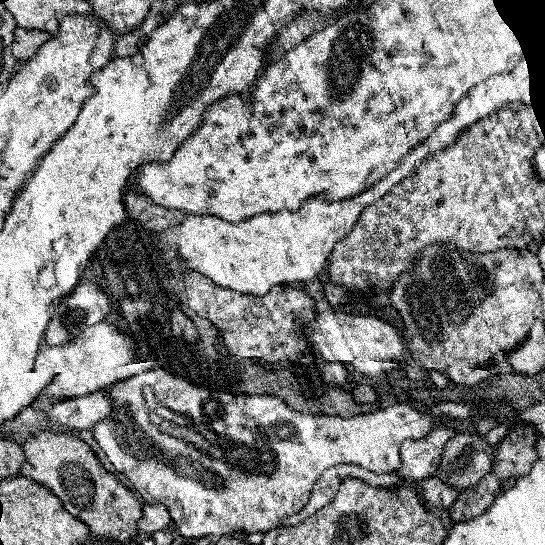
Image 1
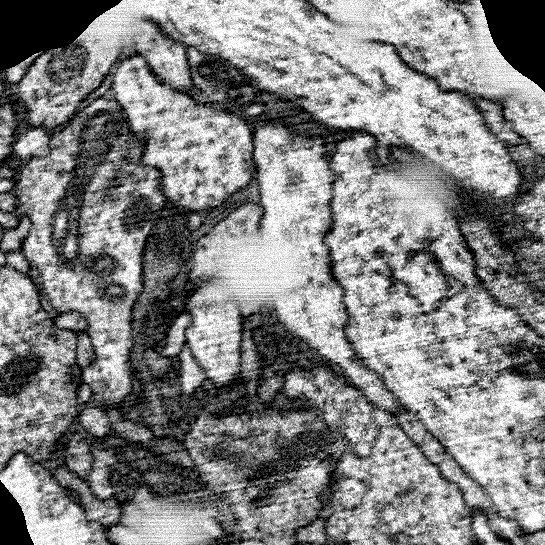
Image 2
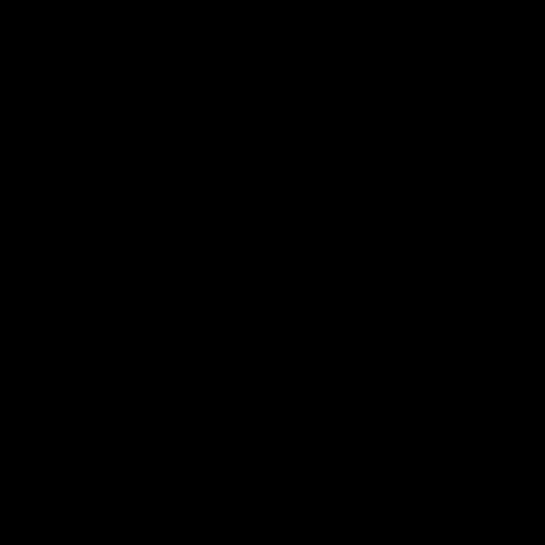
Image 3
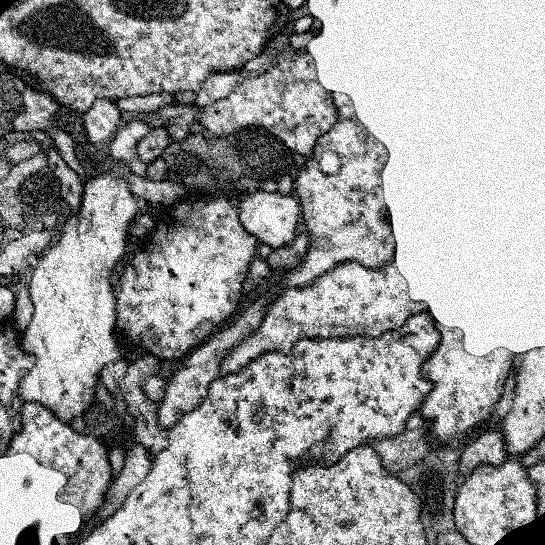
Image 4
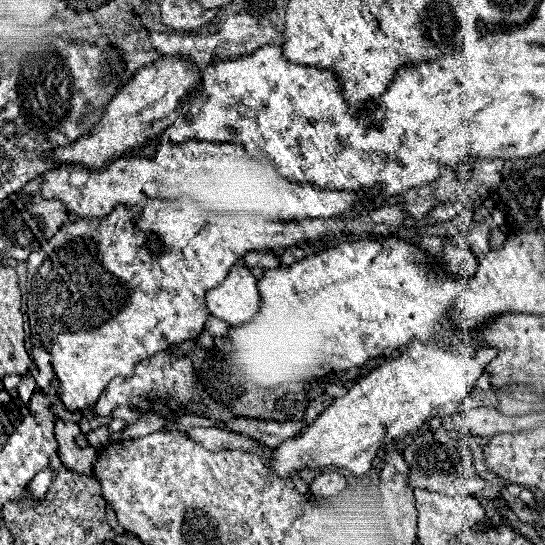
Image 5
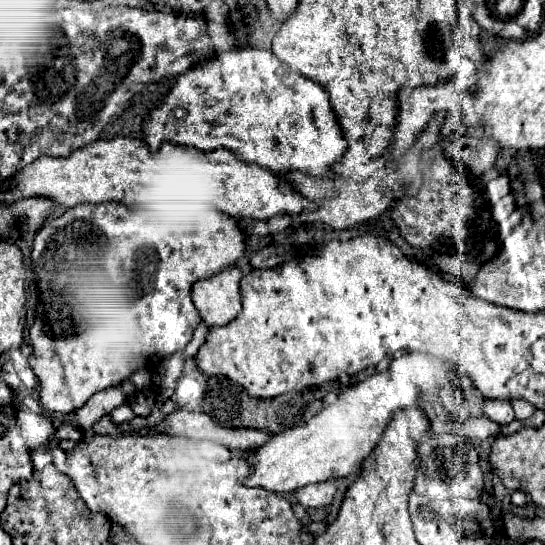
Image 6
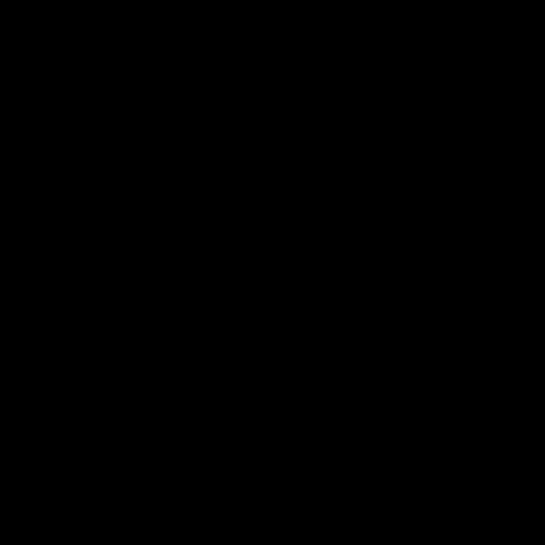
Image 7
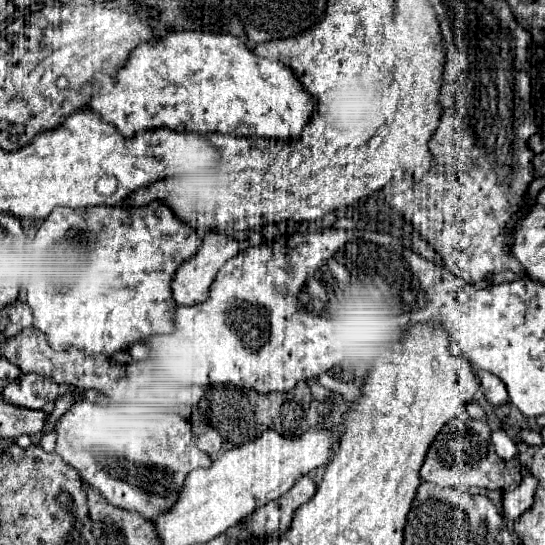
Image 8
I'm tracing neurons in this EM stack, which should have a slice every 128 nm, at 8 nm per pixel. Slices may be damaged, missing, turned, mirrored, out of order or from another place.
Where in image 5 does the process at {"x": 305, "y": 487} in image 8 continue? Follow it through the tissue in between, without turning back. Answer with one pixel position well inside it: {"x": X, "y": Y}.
{"x": 329, "y": 484}

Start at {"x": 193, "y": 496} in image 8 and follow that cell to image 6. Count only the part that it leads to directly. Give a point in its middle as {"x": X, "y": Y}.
{"x": 333, "y": 444}

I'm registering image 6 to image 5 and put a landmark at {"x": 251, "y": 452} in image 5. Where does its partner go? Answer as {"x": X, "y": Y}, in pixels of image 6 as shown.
{"x": 246, "y": 463}

